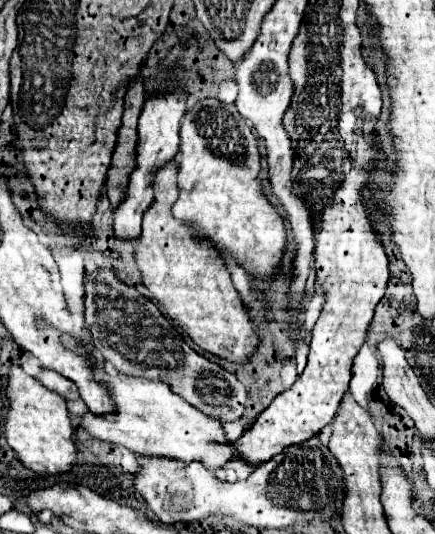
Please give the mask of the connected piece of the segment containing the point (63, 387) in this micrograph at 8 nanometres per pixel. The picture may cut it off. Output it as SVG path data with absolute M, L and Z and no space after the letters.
M44 369L42 373L40 373L40 383L44 383L44 387L48 387L50 391L54 391L54 393L58 393L58 395L62 395L64 399L76 399L78 397L78 389L76 389L76 385L72 383L72 381L68 381L68 379L64 379L60 373L56 373L56 371L48 371L48 369Z

